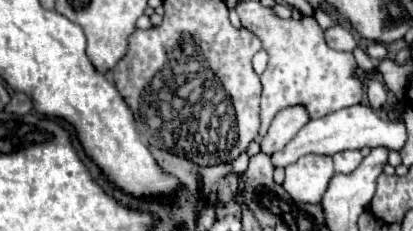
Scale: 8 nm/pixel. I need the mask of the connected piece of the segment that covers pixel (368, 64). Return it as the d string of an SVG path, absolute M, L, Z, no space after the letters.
M356 48L352 54L354 54L354 58L356 58L356 64L358 64L360 68L364 68L364 70L368 70L368 72L374 72L374 68L376 68L376 62L374 62L370 56L366 56L366 52L364 52L362 48Z

